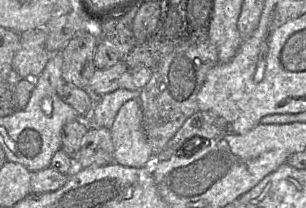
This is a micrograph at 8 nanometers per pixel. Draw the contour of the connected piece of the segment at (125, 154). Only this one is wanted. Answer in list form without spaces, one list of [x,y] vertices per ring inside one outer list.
[[[138,99],[126,101],[110,127],[114,162],[134,168],[153,164],[153,150],[146,138]]]

